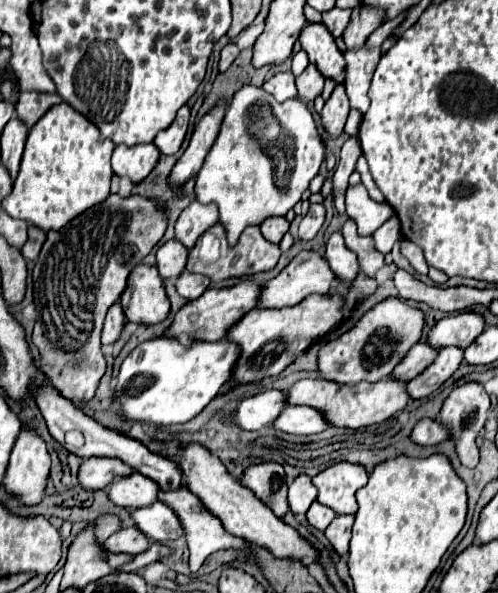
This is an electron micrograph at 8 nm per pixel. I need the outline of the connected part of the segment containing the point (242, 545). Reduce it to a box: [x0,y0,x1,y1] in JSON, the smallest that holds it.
[158,487,252,571]

